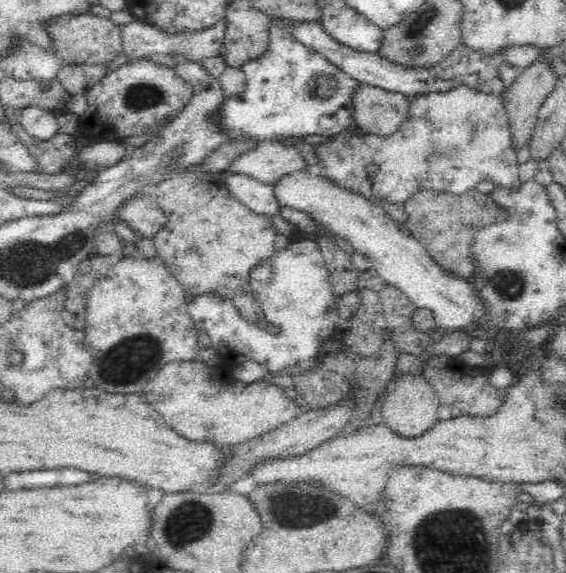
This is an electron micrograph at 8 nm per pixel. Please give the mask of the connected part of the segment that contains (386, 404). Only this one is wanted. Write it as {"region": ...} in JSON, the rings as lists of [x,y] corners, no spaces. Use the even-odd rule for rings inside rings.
{"region":[[[395,374],[388,387],[387,396],[381,401],[382,422],[397,435],[414,438],[431,429],[439,421],[437,409],[440,400],[431,384],[424,380],[422,374]]]}

